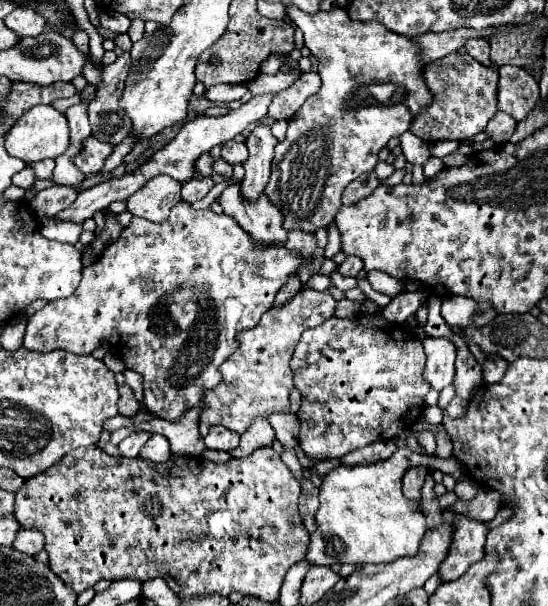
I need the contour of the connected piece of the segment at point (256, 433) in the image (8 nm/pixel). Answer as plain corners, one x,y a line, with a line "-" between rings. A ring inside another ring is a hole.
256,417
250,427
240,435
240,443
236,449
230,451
230,455
235,458
246,457
260,445
272,445
274,441
274,429
264,417

